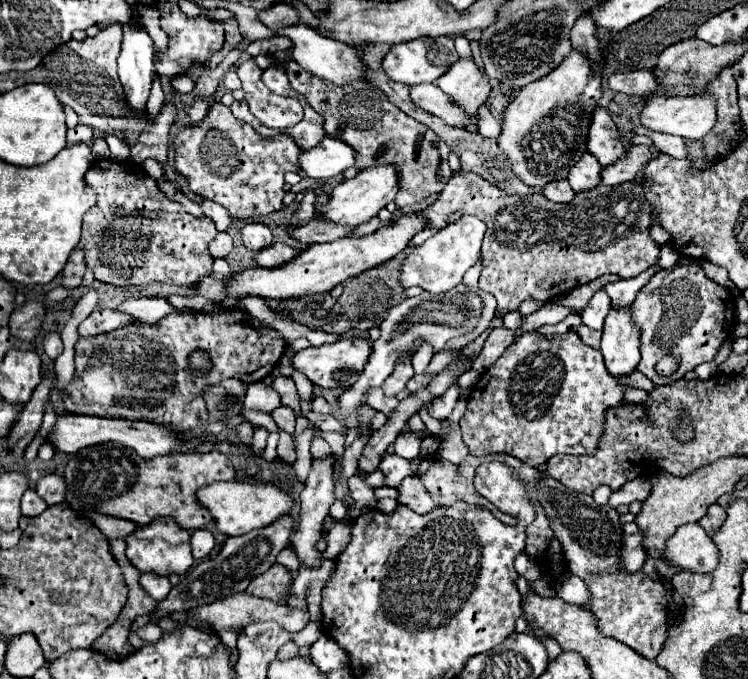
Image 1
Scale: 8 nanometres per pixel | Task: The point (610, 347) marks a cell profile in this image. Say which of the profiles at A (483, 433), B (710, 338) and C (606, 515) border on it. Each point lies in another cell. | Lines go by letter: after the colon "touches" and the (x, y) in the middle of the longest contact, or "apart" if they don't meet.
A: touches (605, 365)
B: touches (640, 335)
C: apart

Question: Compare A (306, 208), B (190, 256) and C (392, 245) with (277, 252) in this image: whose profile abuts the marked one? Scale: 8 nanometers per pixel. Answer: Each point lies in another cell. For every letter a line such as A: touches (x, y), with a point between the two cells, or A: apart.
A: apart
B: apart
C: touches (282, 264)

